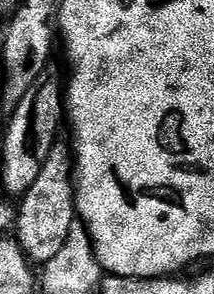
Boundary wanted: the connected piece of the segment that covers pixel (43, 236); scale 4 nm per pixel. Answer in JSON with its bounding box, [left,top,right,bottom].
[16,143,76,267]

